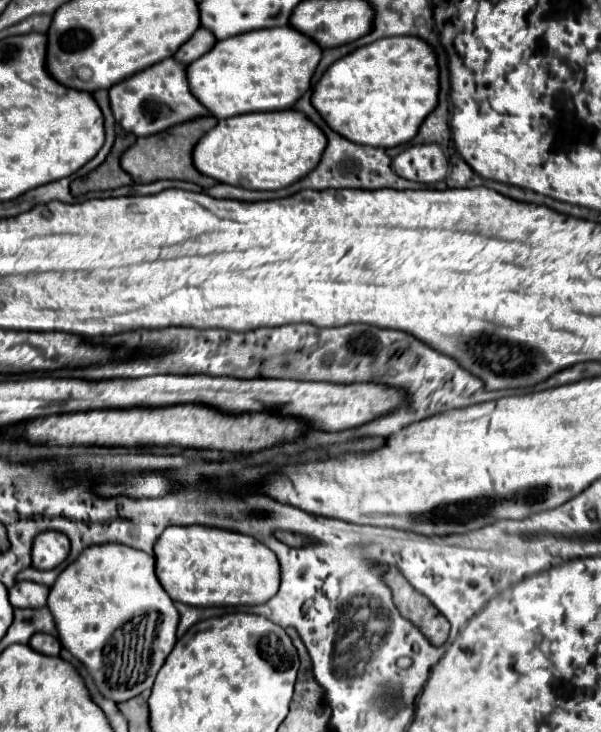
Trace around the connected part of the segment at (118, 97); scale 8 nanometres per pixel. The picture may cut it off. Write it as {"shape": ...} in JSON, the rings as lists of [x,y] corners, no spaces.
{"shape":[[[173,58],[161,60],[145,68],[143,72],[137,72],[135,76],[111,86],[109,100],[111,100],[111,110],[117,124],[121,124],[123,130],[135,136],[151,136],[179,122],[187,122],[191,118],[209,114],[205,106],[199,104],[199,100],[193,98],[189,90],[189,84],[185,78],[185,64],[179,64]]]}

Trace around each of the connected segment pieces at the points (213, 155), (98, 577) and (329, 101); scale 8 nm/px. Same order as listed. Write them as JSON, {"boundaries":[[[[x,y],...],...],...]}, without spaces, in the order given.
{"boundaries":[[[[251,112],[237,118],[219,120],[195,146],[195,168],[229,186],[245,190],[279,190],[301,180],[315,168],[325,150],[325,134],[301,112]]],[[[101,544],[81,552],[51,586],[47,608],[55,618],[61,646],[85,664],[99,692],[117,704],[151,690],[159,668],[177,642],[175,632],[179,614],[155,576],[155,558],[123,544]]],[[[395,36],[395,38],[381,38],[373,44],[357,48],[355,52],[339,58],[333,62],[321,80],[315,84],[311,102],[321,118],[329,124],[329,128],[343,138],[373,148],[393,148],[403,142],[409,142],[425,116],[437,106],[439,94],[439,70],[433,48],[417,36]]]]}

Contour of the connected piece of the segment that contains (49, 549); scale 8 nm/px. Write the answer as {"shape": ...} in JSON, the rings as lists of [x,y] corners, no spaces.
{"shape":[[[41,532],[33,544],[33,568],[53,570],[71,550],[71,542],[63,532]]]}

